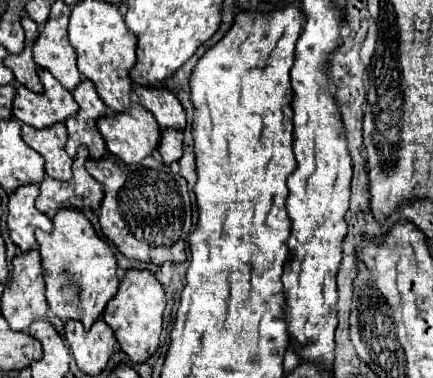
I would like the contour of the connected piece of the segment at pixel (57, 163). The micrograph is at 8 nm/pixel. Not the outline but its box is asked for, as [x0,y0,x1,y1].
[22,123,72,181]

